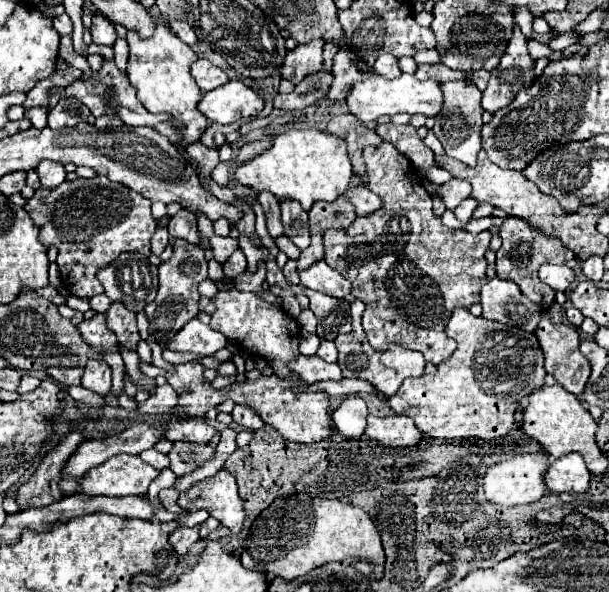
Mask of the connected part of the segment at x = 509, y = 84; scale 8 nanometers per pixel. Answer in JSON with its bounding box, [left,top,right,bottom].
[482,27,534,113]

